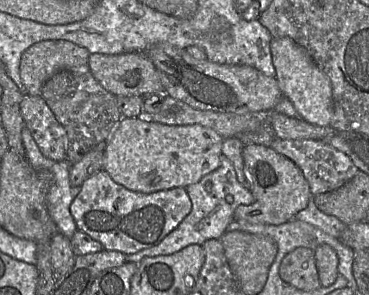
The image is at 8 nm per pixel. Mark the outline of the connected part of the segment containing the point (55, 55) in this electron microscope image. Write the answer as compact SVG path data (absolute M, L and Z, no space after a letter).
M45 40L30 46L21 57L24 94L41 96L44 83L61 70L89 69L87 49L66 40Z

